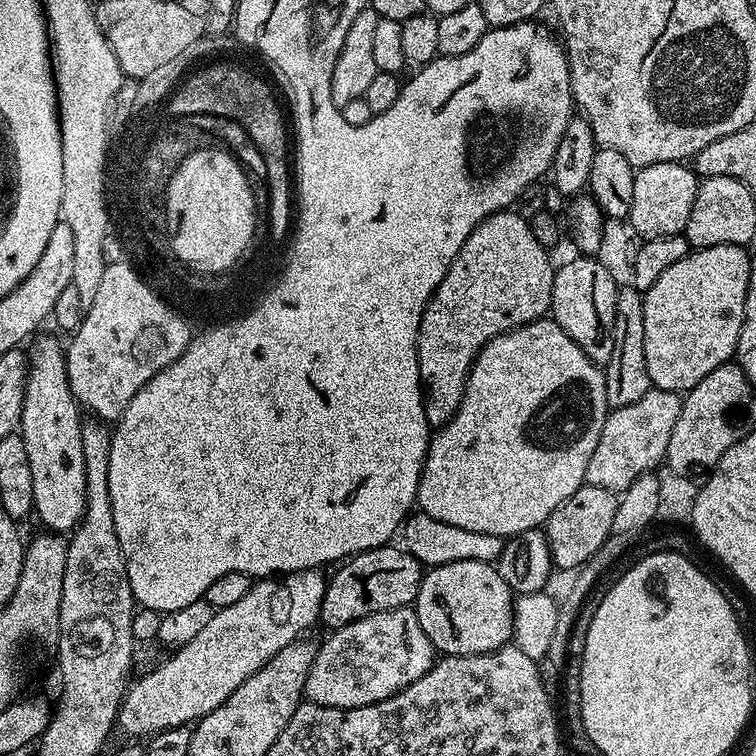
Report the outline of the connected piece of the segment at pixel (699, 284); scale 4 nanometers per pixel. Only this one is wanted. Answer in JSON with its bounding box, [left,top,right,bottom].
[644,244,753,394]

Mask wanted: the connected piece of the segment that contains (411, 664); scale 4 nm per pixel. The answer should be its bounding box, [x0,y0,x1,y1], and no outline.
[304,607,434,708]

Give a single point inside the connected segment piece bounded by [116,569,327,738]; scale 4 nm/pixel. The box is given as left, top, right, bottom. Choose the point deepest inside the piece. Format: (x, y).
(240, 639)

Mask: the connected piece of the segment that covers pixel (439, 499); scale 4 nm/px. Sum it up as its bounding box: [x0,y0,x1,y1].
[416,318,609,538]

